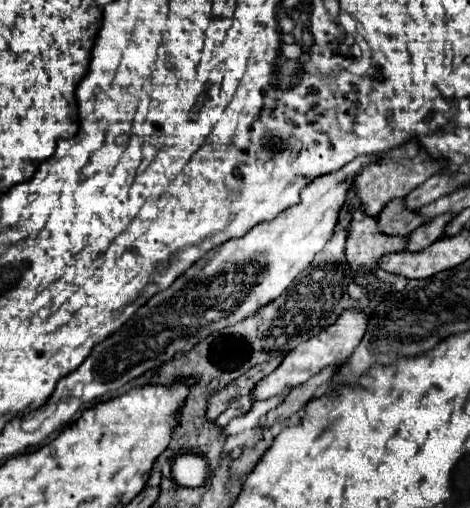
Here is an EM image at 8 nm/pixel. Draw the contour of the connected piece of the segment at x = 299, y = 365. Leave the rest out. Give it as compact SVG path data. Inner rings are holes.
M352 308L352 310L342 312L340 318L330 328L324 328L320 334L298 344L272 374L262 378L254 388L254 400L266 400L270 396L282 394L286 390L286 386L294 388L294 386L306 382L308 378L312 378L314 374L318 374L322 368L326 368L330 364L344 362L346 358L350 358L350 354L354 352L354 348L358 346L358 342L366 334L366 328L368 328L368 316L362 310Z

